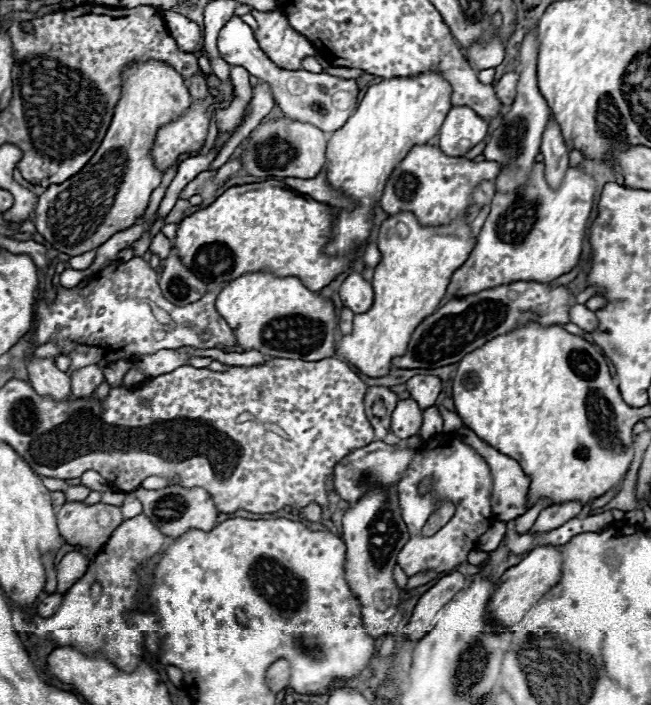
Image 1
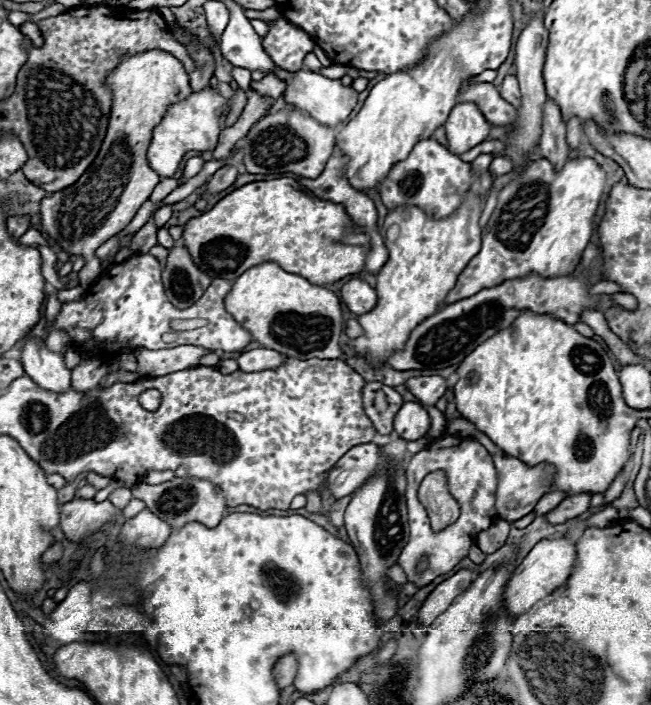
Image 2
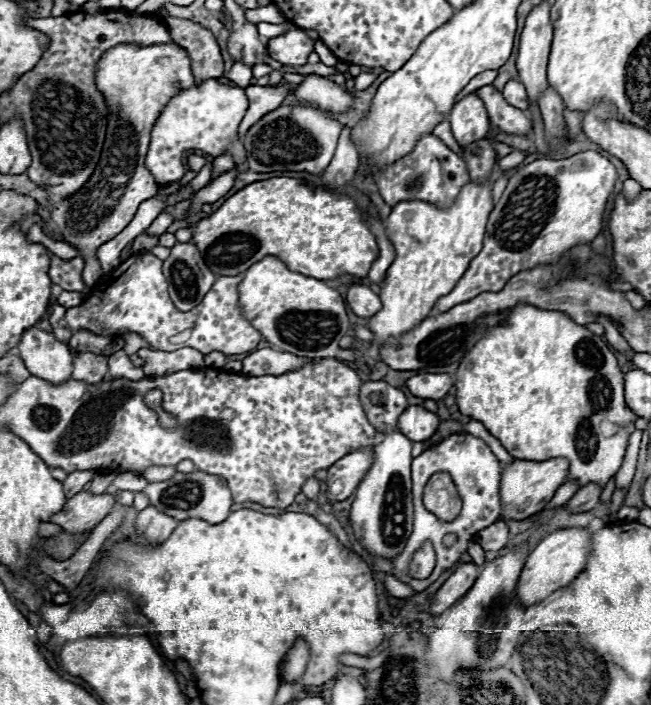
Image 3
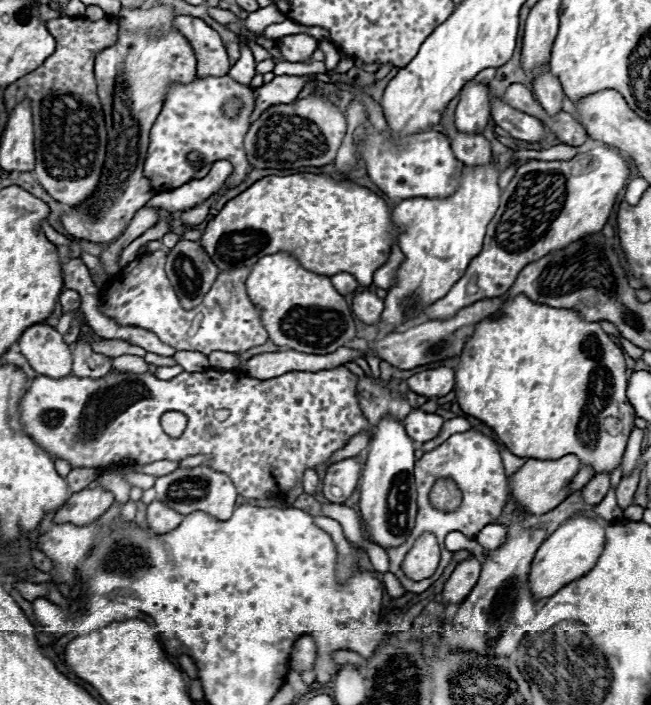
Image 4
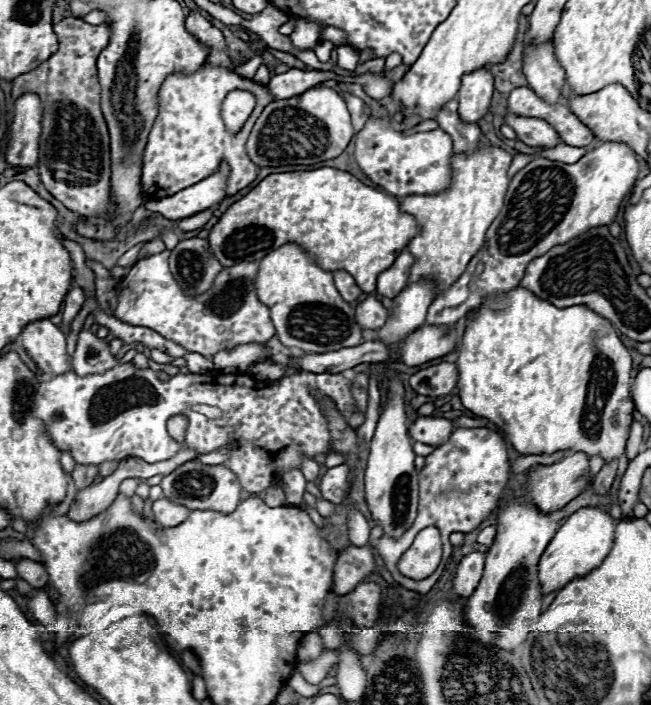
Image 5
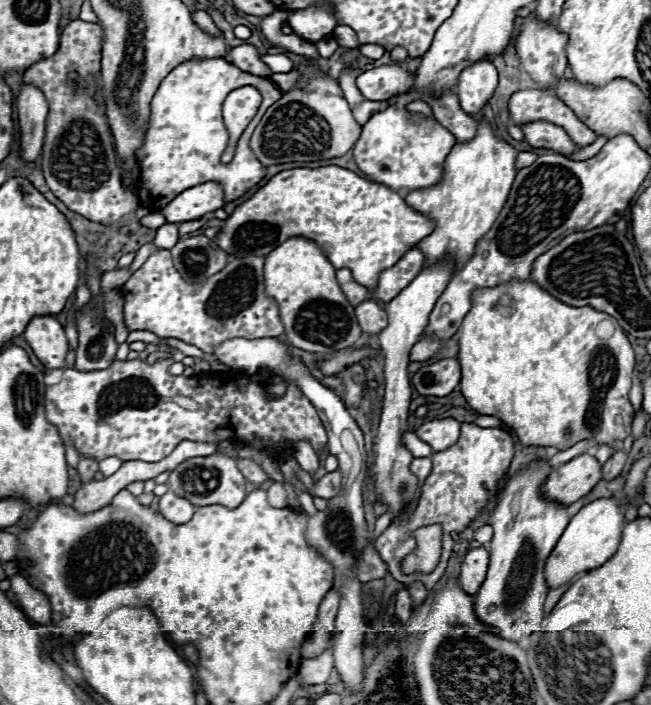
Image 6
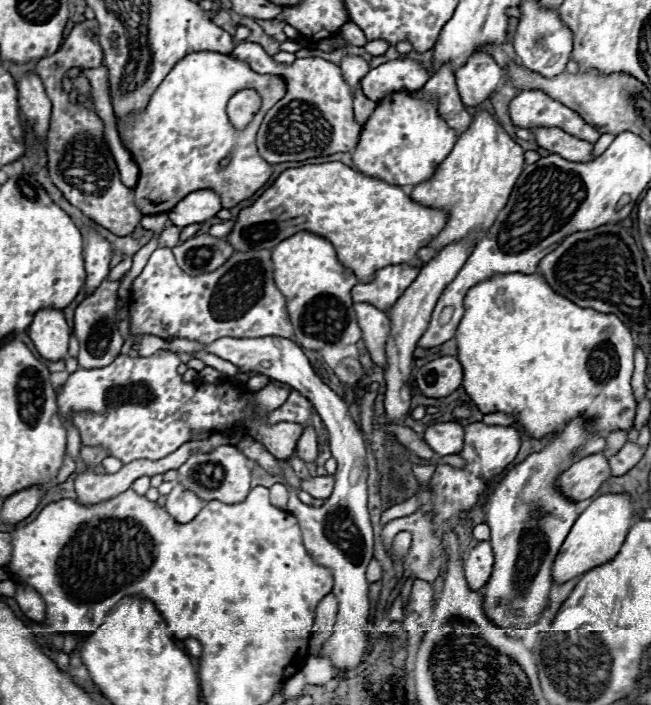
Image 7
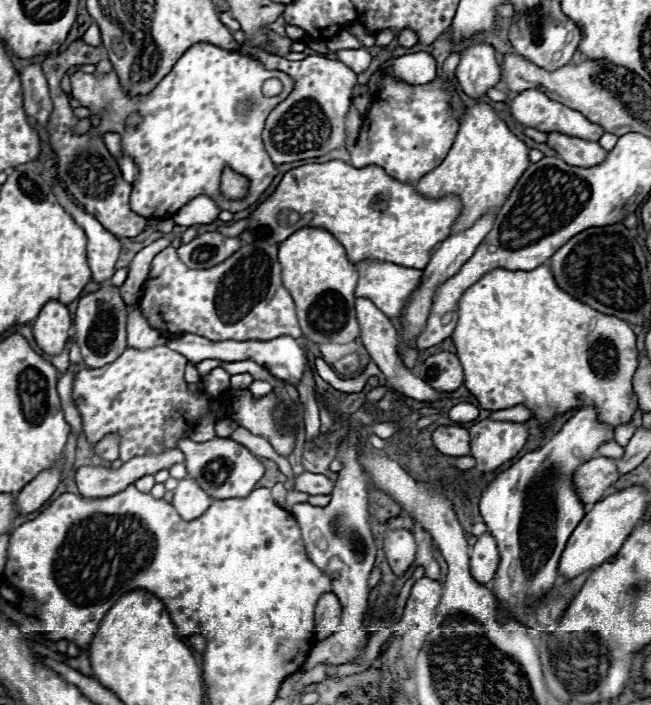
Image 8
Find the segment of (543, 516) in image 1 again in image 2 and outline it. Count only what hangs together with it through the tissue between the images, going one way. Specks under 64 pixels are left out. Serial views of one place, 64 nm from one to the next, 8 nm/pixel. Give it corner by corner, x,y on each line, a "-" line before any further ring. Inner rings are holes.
576,494
576,496
562,500
554,510
544,514
544,520
548,524
562,524
566,520
572,520
572,518
584,514
588,510
588,506
590,506
590,494

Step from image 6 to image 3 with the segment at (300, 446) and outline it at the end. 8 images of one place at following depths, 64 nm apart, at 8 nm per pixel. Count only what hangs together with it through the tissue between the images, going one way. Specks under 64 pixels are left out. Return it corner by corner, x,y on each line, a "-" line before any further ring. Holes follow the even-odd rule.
310,478
310,480
306,482
306,486
302,488
302,492
306,494
308,500
316,502
316,500
318,500
318,494
320,494
320,482
318,482
316,478

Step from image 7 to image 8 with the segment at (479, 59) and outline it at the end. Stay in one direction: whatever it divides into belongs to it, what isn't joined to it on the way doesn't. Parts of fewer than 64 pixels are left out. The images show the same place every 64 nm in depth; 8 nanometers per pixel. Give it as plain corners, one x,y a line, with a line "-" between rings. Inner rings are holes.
474,42
460,54
460,64
456,70
456,80
460,90
472,98
478,100
486,96
490,88
494,88
500,82
502,68
496,62
494,48
484,42

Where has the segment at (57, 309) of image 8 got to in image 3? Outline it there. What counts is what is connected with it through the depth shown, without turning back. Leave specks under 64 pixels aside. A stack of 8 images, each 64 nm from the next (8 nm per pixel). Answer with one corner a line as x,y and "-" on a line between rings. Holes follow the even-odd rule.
36,326
26,330
18,350
32,376
54,382
54,386
58,386
58,382
66,382
66,378
72,378
70,346
58,342
50,332
38,330

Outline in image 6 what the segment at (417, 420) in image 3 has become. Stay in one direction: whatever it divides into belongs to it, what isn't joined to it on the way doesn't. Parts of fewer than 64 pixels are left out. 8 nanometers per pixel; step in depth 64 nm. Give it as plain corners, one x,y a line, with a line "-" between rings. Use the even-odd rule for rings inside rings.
454,418
430,420
430,422
424,422
422,426
418,426
414,432
416,432
416,436
420,440
430,444
434,452
442,452
442,450
450,448
458,440
460,422
456,422

